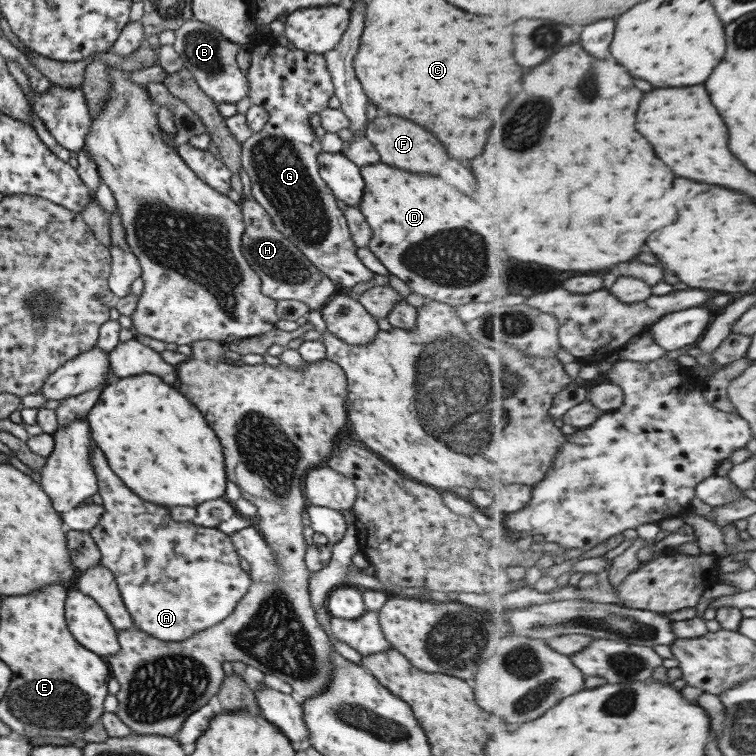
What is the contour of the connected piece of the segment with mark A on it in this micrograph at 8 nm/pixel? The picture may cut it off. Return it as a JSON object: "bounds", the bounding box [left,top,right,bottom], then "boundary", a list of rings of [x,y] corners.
{"bounds":[88,445,252,643],"boundary":[[[97,445],[90,448],[90,454],[91,469],[97,479],[97,493],[104,511],[97,526],[88,534],[100,552],[98,564],[113,573],[119,596],[133,624],[157,640],[172,643],[188,639],[229,616],[252,583],[248,573],[238,565],[238,554],[230,538],[216,528],[172,520],[169,508],[143,502],[133,492],[129,492],[129,488],[125,488],[123,482],[109,470]]]}

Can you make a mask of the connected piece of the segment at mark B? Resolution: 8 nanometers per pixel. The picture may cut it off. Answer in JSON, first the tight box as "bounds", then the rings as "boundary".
{"bounds":[172,18,248,104],"boundary":[[[192,18],[174,30],[175,42],[172,48],[182,62],[182,69],[189,74],[191,81],[200,91],[209,95],[217,103],[236,104],[248,93],[248,82],[236,63],[235,55],[239,45],[225,40],[213,27]]]}

